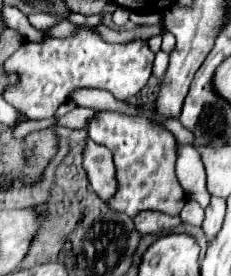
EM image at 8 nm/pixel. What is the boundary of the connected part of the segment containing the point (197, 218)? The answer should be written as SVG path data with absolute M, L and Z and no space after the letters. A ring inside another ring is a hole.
M188 200L180 213L183 222L196 225L202 224L205 216L205 210L194 200Z

